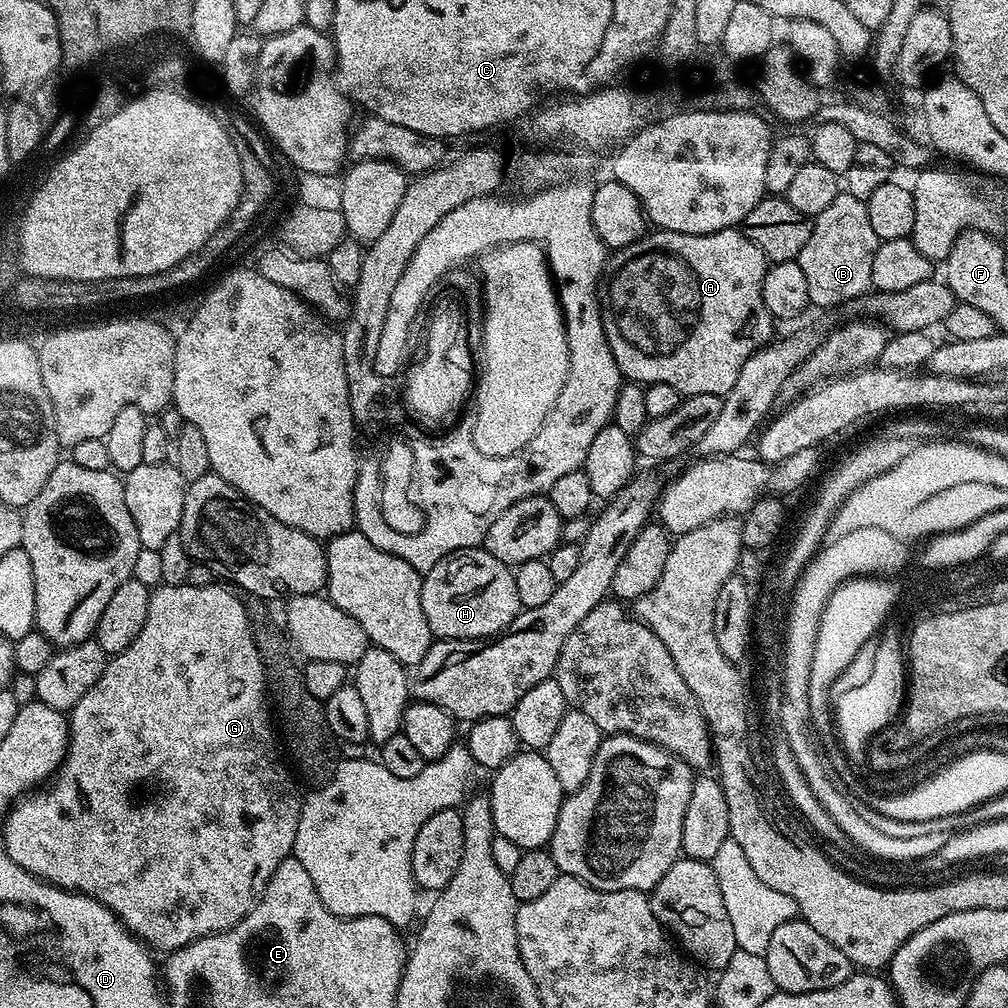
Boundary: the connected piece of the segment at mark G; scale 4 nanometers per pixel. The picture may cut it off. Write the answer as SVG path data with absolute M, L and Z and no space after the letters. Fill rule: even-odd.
M161 583L159 586L151 589L150 606L146 610L146 626L142 626L142 631L138 633L138 638L134 638L134 642L130 642L130 646L126 646L126 650L122 650L116 656L109 659L106 670L102 670L102 678L98 678L96 685L90 690L86 690L83 698L72 707L68 721L68 753L64 755L64 761L60 764L60 769L56 771L55 776L51 780L47 781L46 786L41 786L15 801L3 817L3 820L5 819L3 851L7 852L11 860L18 862L18 866L22 866L22 870L26 870L30 875L38 877L46 884L53 884L56 888L64 888L67 892L80 892L83 896L89 896L98 902L102 902L102 906L109 908L137 940L147 944L149 949L155 950L157 953L160 951L161 954L176 952L182 946L192 944L196 940L201 940L203 936L213 936L219 932L230 930L239 920L246 918L246 914L255 906L257 900L260 899L260 894L268 884L268 879L274 874L276 867L292 856L294 838L298 834L300 806L302 803L302 795L300 796L295 784L292 782L293 773L282 759L281 751L279 754L276 750L276 744L278 748L278 736L274 731L274 720L270 715L269 703L266 701L264 667L262 666L262 658L258 654L258 646L254 642L252 621L248 619L248 612L244 609L243 599L228 586L219 588L216 584L192 583Z

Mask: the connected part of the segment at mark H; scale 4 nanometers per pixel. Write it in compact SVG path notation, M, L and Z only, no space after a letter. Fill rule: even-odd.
M482 546L451 552L445 560L440 560L429 572L423 573L422 614L426 614L426 622L430 622L433 637L445 640L487 640L499 636L521 610L515 571L509 565L498 562L498 558L494 558L494 554Z

